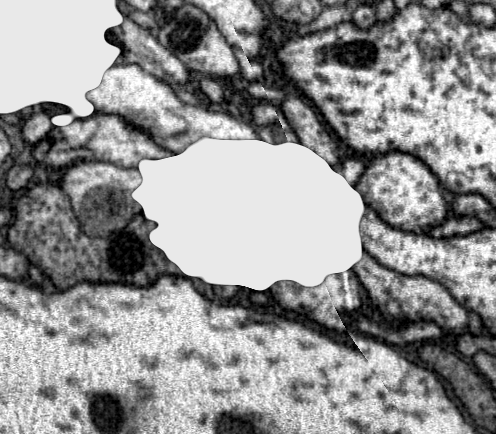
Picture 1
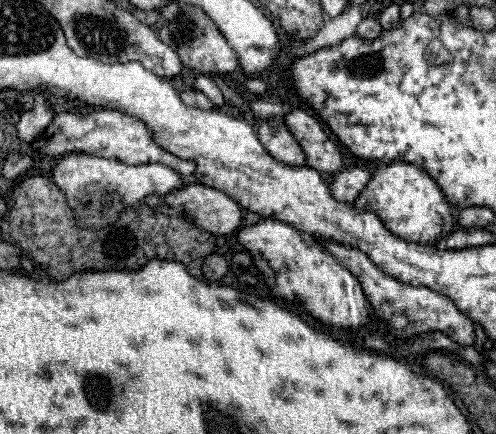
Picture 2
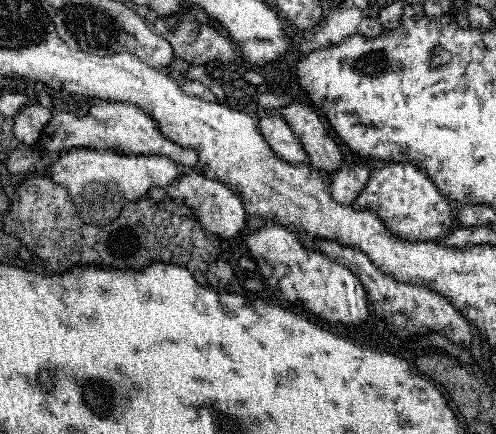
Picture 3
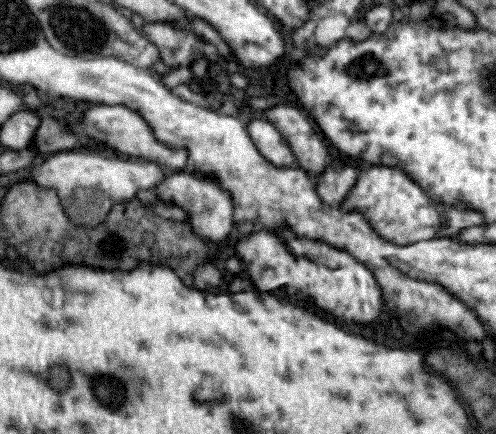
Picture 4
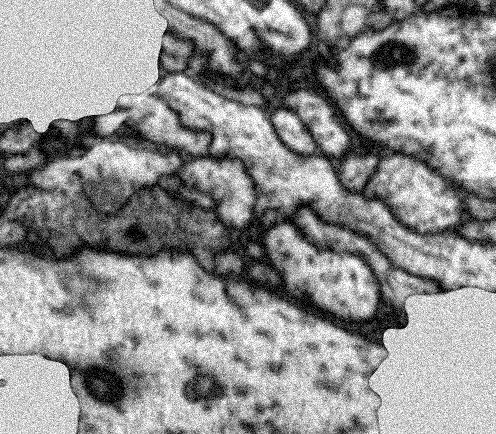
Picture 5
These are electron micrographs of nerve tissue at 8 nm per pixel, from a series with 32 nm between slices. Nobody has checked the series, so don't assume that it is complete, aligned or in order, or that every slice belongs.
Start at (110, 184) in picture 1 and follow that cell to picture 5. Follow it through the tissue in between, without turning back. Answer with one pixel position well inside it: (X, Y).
(111, 172)

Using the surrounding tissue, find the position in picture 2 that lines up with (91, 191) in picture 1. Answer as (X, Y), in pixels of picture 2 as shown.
(84, 184)

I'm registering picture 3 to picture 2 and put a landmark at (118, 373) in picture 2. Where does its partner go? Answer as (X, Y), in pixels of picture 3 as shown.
(123, 382)

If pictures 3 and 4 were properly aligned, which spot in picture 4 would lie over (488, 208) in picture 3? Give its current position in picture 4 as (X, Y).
(476, 212)

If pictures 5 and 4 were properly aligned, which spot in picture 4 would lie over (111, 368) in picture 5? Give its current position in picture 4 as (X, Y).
(114, 372)

